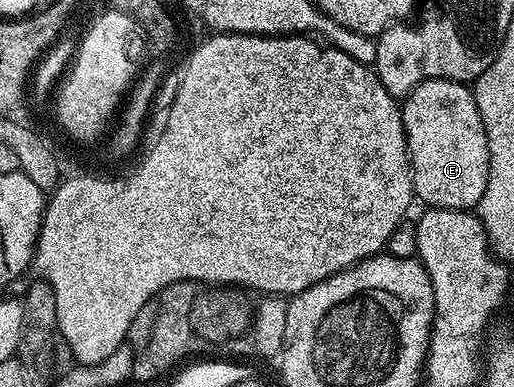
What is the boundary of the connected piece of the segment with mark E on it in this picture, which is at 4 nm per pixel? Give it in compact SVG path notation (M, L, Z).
M427 78L405 95L401 119L413 170L414 195L435 210L476 208L483 192L487 192L489 145L472 89L464 82Z

